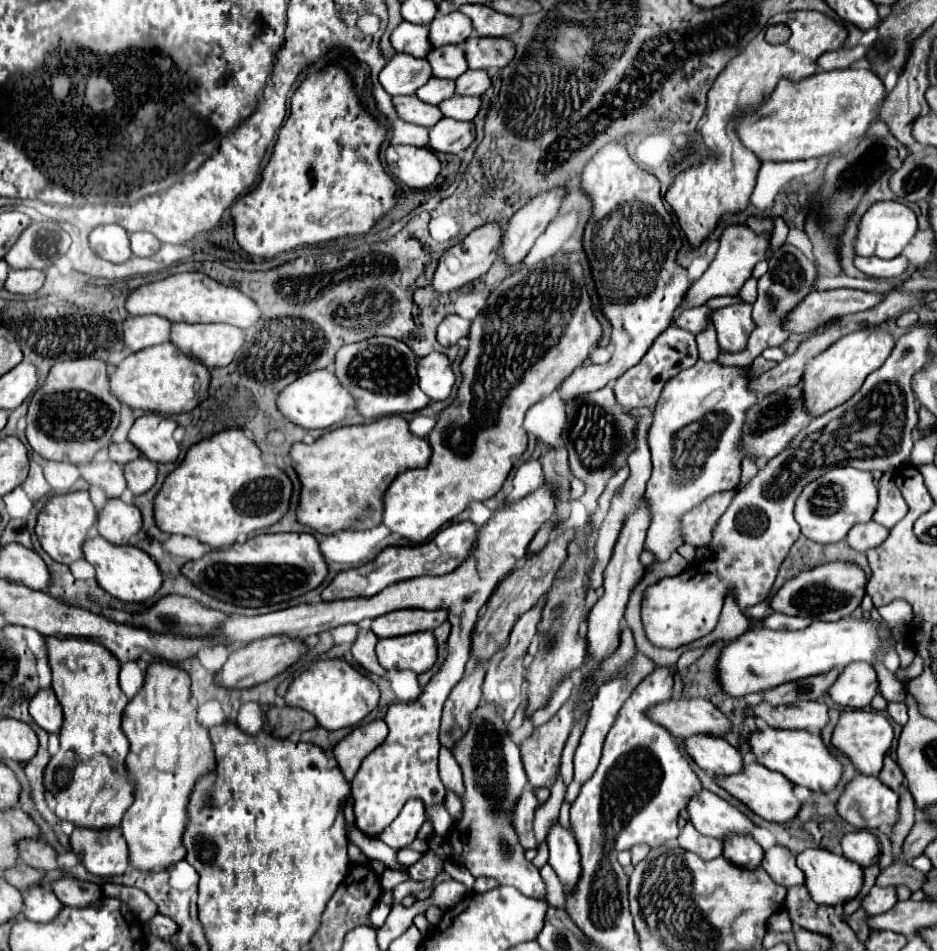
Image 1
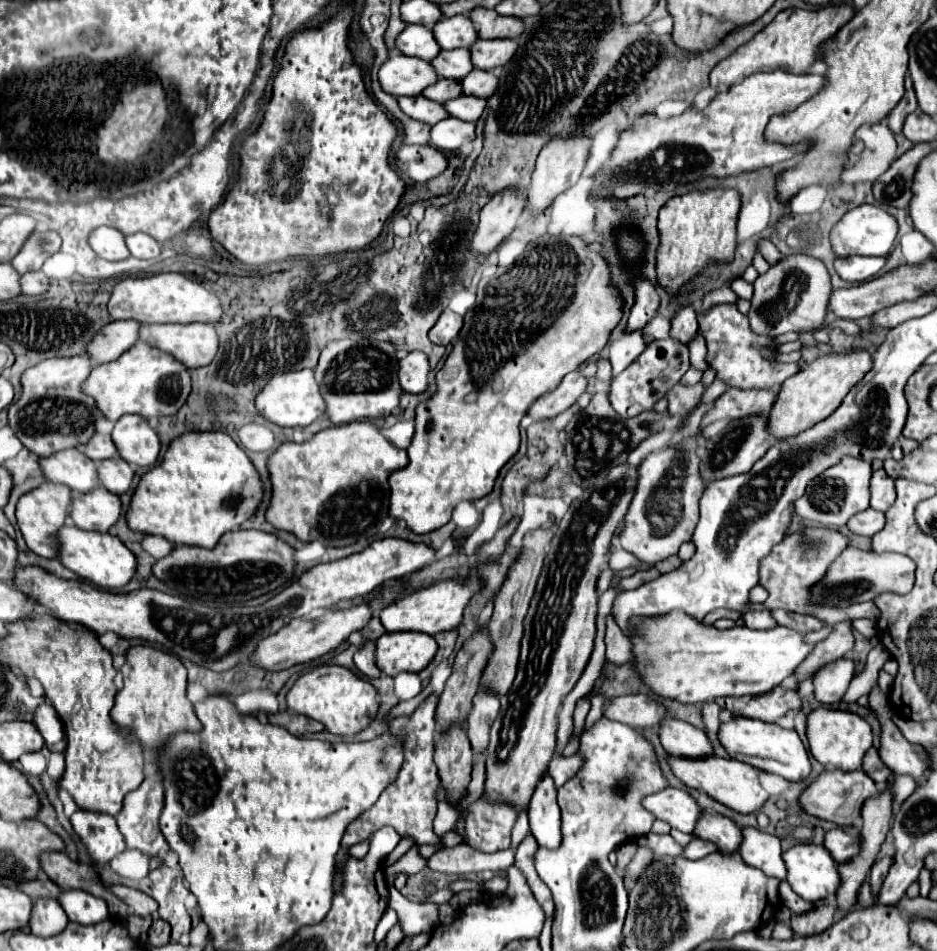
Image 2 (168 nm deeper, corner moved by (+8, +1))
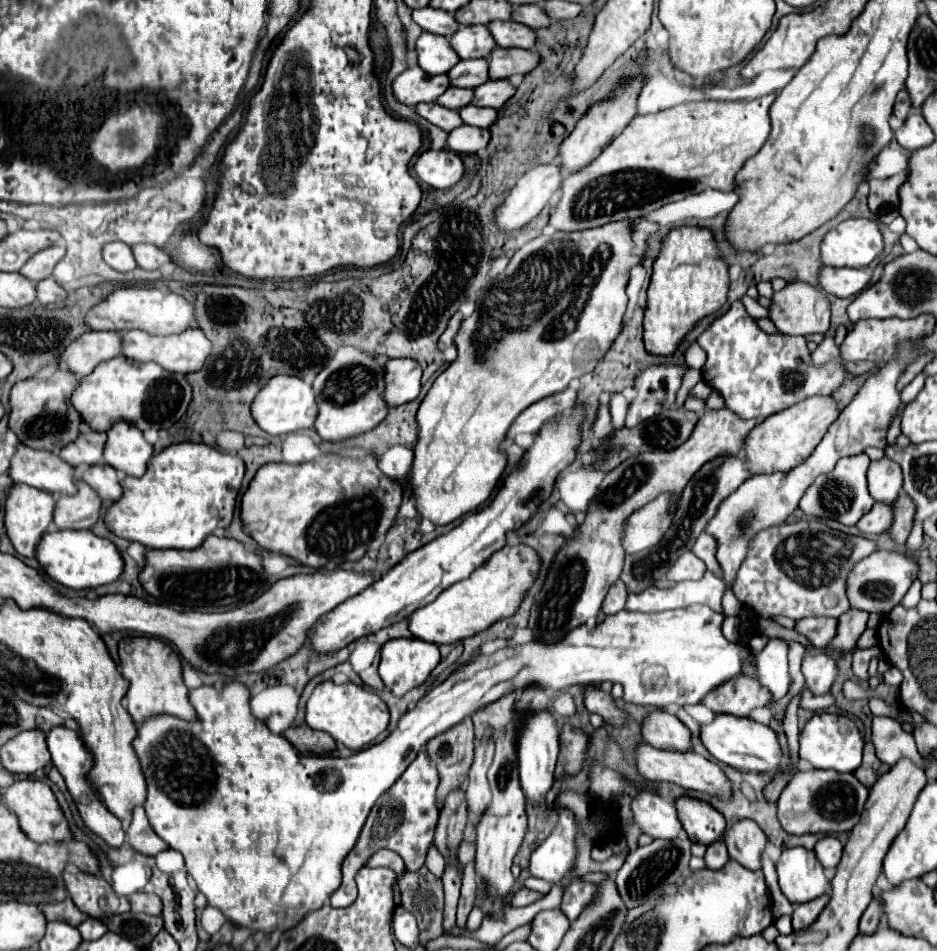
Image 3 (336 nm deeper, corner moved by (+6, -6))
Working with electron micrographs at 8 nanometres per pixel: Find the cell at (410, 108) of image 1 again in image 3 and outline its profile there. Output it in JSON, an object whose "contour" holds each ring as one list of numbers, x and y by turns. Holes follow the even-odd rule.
{"contour":[[431,102,431,104,417,104,415,110,417,110,419,116,423,116,423,118,429,120,431,124,439,126,441,130,443,130,443,128,449,128,449,132,451,132,453,128,457,128,457,126,463,124,461,118,457,116,457,110,443,108,443,106,435,104,435,102]]}

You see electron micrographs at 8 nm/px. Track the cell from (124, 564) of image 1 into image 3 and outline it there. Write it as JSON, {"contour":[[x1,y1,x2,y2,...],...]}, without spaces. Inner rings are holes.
{"contour":[[91,530,47,532,37,546,37,560,55,582,73,590,89,590,103,584,113,584,125,570,125,562,117,546,107,538,95,536]]}

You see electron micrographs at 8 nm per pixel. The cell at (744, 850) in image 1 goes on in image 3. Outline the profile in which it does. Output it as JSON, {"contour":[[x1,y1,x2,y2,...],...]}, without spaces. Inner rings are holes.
{"contour":[[679,798,675,804,681,812,681,822,691,842,709,846,713,842,725,840,727,824,715,808,693,798]]}

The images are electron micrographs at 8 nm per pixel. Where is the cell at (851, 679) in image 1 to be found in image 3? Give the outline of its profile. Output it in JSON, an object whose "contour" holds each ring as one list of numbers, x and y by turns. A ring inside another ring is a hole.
{"contour":[[813,654,813,656,805,656,803,660,803,676,805,676,805,684,813,694,827,694,831,692,835,680,837,680,837,662,827,656,827,654]]}

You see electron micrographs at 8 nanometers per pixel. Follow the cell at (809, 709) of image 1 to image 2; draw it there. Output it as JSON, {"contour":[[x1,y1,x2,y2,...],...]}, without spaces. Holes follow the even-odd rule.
{"contour":[[775,687,763,695,743,695,743,697,717,697,715,703,733,715,761,719,767,723,775,723,785,715,787,709,799,709,801,699,795,689]]}

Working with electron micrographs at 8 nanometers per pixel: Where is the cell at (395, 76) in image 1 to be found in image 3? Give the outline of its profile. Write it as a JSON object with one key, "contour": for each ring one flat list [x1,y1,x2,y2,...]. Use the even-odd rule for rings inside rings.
{"contour":[[419,66,407,68,393,80,393,94,401,104,415,106,417,102,435,102,449,88,447,74,431,76]]}

